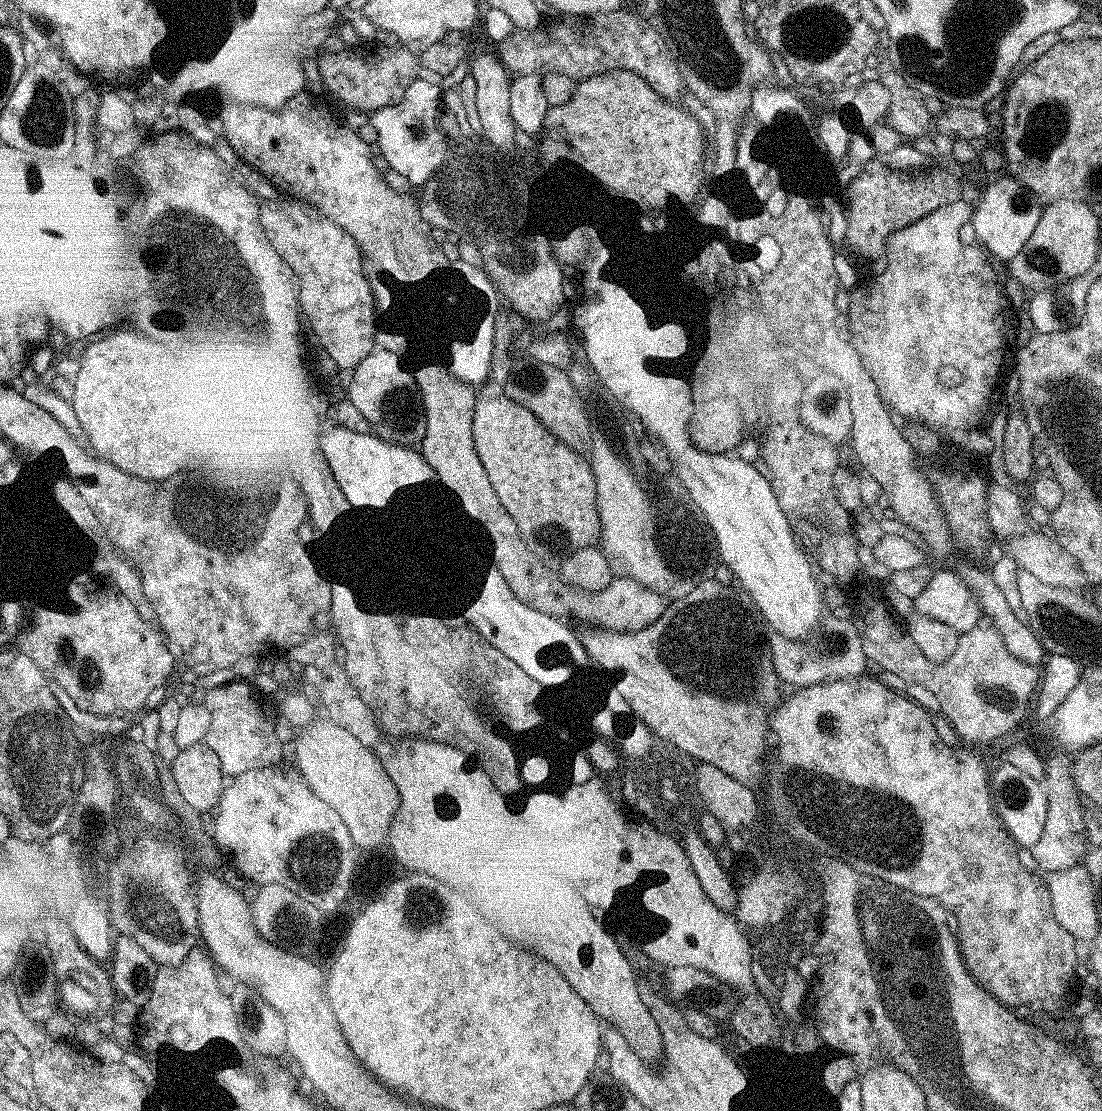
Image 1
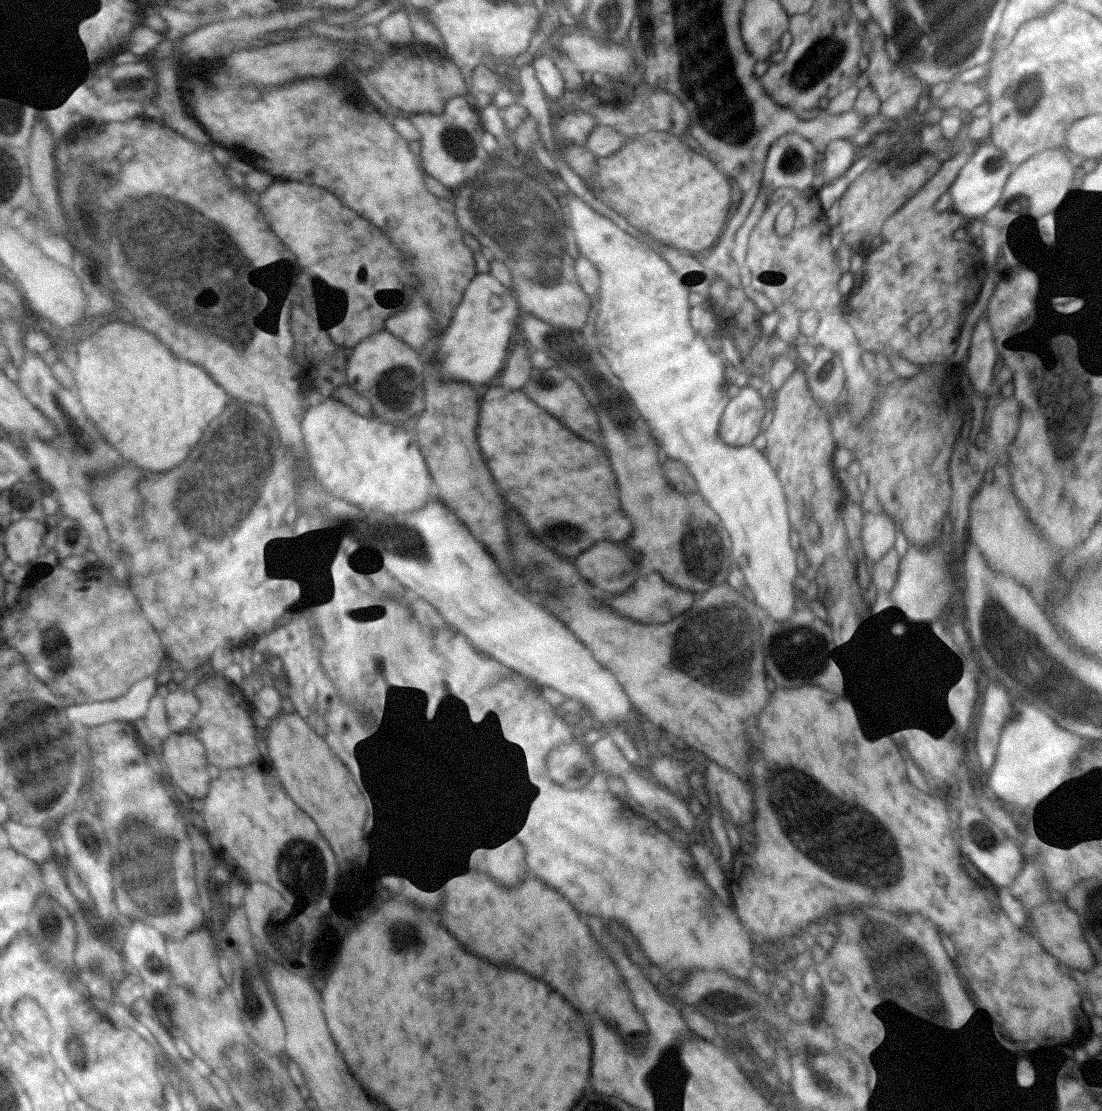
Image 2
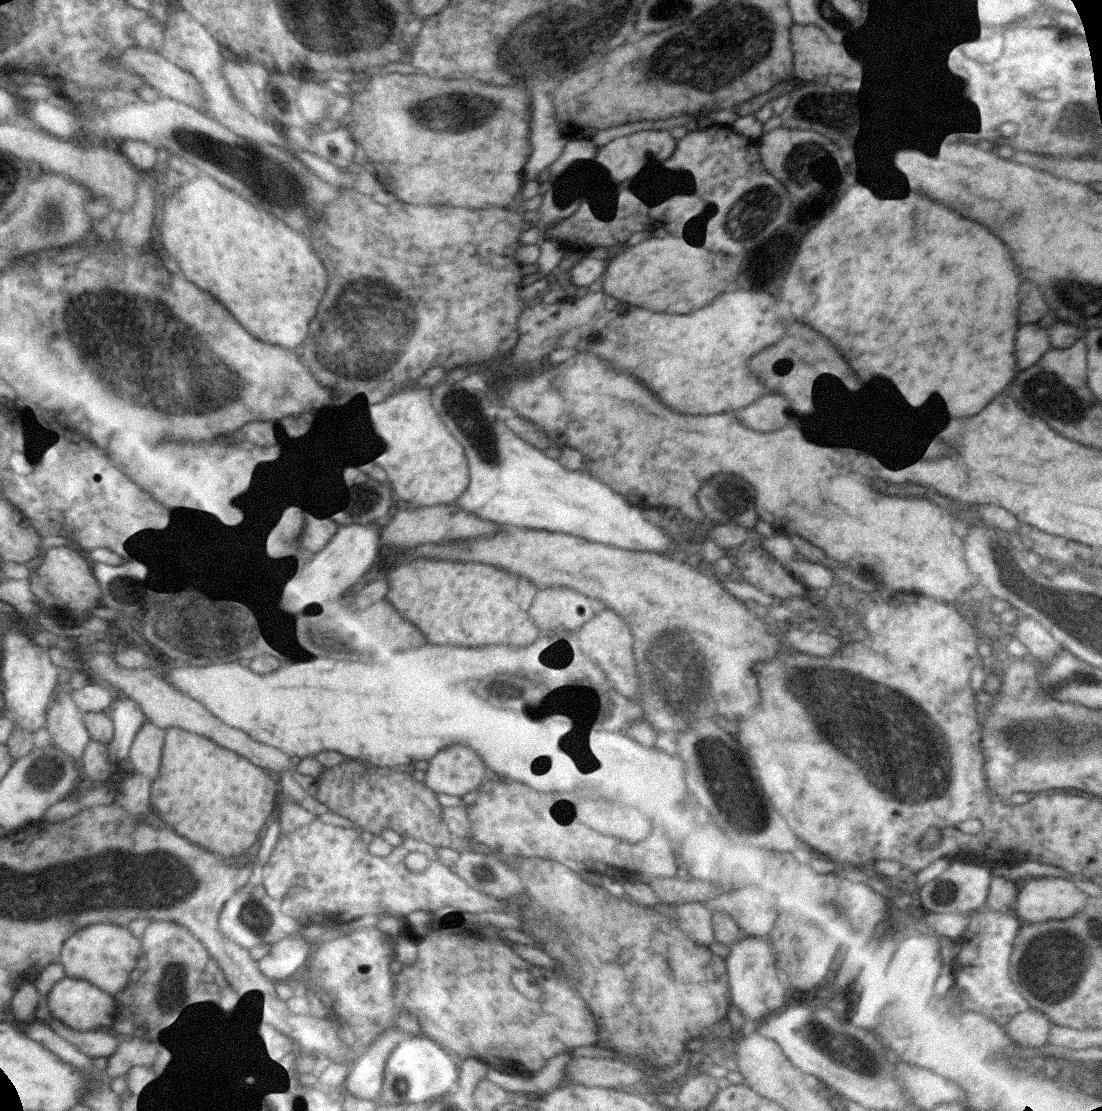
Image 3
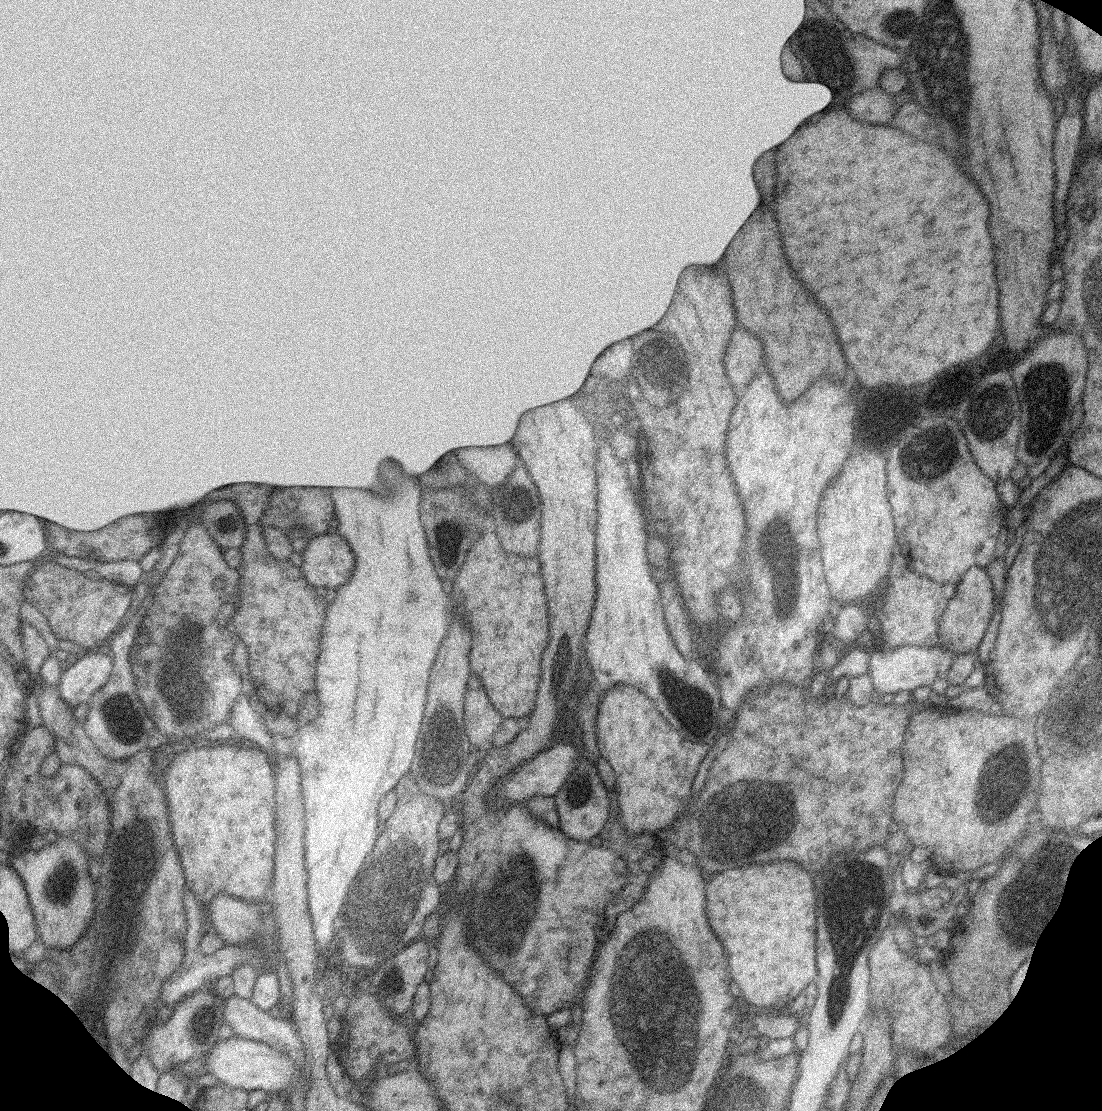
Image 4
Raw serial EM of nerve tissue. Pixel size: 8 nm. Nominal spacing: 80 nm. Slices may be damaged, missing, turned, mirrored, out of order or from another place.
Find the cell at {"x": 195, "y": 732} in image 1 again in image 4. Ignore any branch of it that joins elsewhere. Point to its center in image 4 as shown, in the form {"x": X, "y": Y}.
{"x": 905, "y": 666}

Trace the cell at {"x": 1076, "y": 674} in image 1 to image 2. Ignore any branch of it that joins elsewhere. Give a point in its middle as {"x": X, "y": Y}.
{"x": 998, "y": 708}

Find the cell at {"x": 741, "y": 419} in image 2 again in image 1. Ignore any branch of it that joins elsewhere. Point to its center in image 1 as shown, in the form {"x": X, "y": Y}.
{"x": 718, "y": 425}

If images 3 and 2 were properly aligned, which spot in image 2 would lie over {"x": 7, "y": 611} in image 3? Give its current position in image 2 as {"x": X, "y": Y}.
{"x": 436, "y": 13}

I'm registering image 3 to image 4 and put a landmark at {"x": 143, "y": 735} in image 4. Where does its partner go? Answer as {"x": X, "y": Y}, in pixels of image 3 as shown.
{"x": 249, "y": 892}

